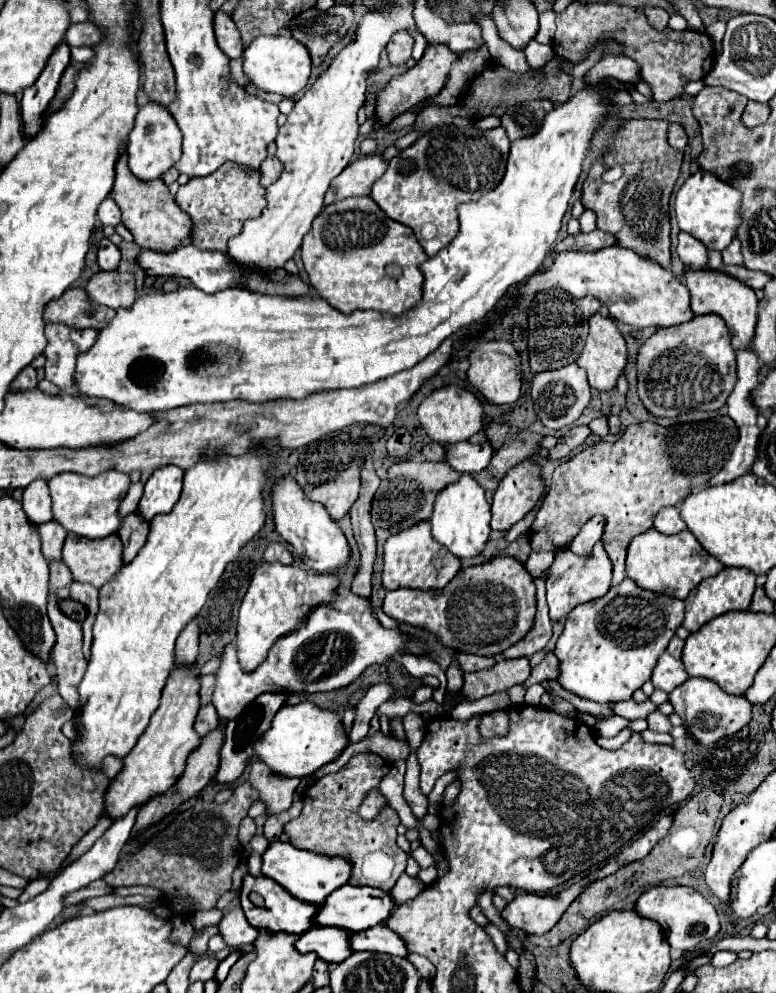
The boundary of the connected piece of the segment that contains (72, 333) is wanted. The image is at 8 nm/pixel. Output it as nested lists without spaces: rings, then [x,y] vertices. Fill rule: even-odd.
[[[47,324],[45,326],[45,336],[47,336],[47,348],[45,348],[45,358],[47,358],[47,362],[45,362],[45,378],[47,380],[51,380],[55,386],[59,386],[59,390],[61,392],[65,392],[65,394],[69,394],[69,396],[75,396],[75,398],[81,398],[81,400],[85,400],[89,406],[93,406],[93,408],[97,408],[97,410],[109,410],[109,412],[113,412],[113,410],[123,410],[125,406],[121,406],[121,404],[115,404],[115,402],[109,402],[109,400],[101,400],[101,398],[91,398],[91,396],[85,396],[85,394],[81,394],[79,392],[79,388],[77,388],[77,384],[75,384],[75,362],[77,362],[77,356],[79,354],[83,354],[83,352],[87,352],[93,344],[95,344],[95,340],[97,340],[97,336],[99,336],[99,330],[95,330],[95,328],[87,328],[87,330],[75,330],[75,328],[69,328],[69,326],[65,326],[65,324]]]

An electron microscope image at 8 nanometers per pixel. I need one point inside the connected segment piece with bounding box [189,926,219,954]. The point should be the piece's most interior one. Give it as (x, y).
(199, 943)

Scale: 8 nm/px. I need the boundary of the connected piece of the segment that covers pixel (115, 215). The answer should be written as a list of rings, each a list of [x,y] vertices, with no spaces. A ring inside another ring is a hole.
[[[105,198],[97,210],[99,220],[103,222],[103,226],[117,226],[121,222],[121,210],[119,206],[113,202],[113,198]]]

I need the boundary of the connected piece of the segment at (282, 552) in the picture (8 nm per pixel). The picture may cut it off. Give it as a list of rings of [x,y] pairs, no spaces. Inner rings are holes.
[[[271,542],[271,544],[267,546],[267,550],[265,550],[265,560],[267,560],[267,562],[277,560],[277,562],[281,562],[281,564],[293,564],[291,552],[289,552],[283,544],[279,544],[279,542]]]

